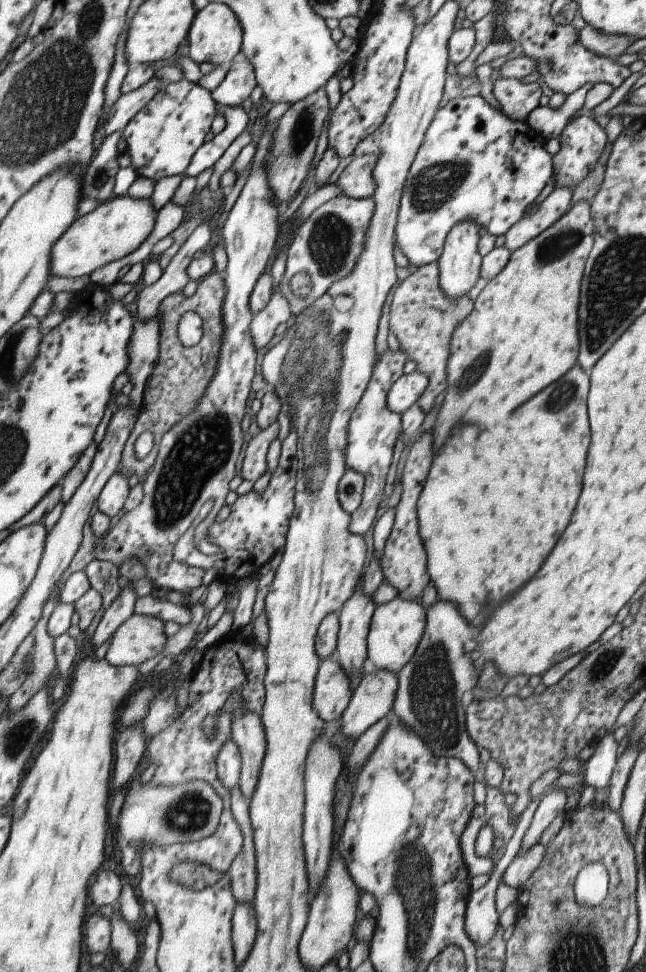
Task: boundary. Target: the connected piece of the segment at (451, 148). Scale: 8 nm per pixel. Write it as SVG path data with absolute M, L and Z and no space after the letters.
M457 96L439 108L408 169L398 207L394 244L409 264L416 269L436 262L449 230L464 221L485 228L493 237L503 235L516 224L554 174L552 156L543 148L544 140L525 122L506 118L481 96Z

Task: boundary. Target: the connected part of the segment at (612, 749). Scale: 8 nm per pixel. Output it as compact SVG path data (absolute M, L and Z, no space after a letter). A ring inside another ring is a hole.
M606 730L599 741L593 743L594 752L586 763L583 775L584 785L597 790L603 790L608 786L617 759L617 745L613 732L609 730Z

